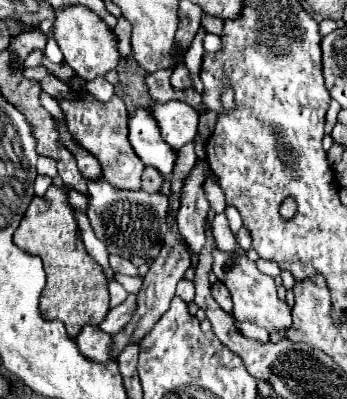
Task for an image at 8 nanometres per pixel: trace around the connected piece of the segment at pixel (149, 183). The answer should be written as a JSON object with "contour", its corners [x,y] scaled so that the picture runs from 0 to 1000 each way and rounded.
{"contour":[[[421,421],[415,426],[415,441],[409,441],[409,476],[415,481],[461,481],[473,461],[473,441],[450,426],[450,421]]]}

